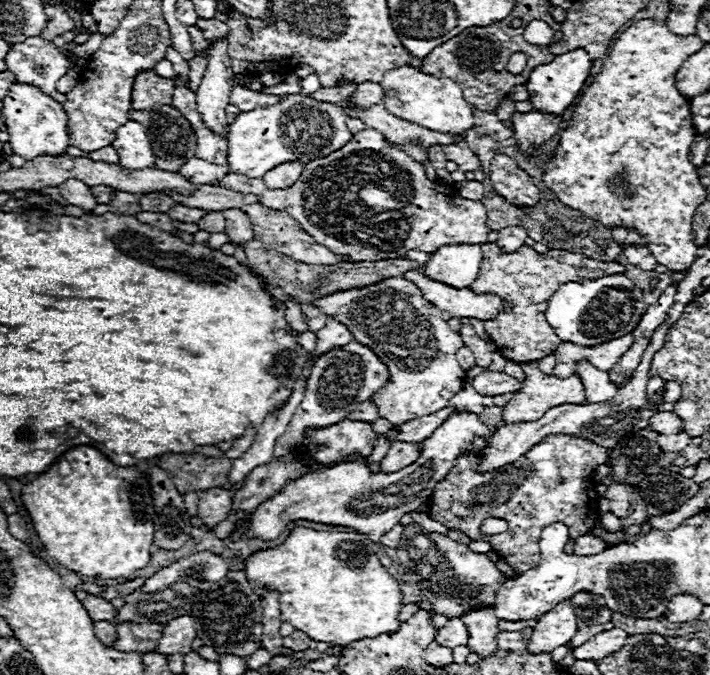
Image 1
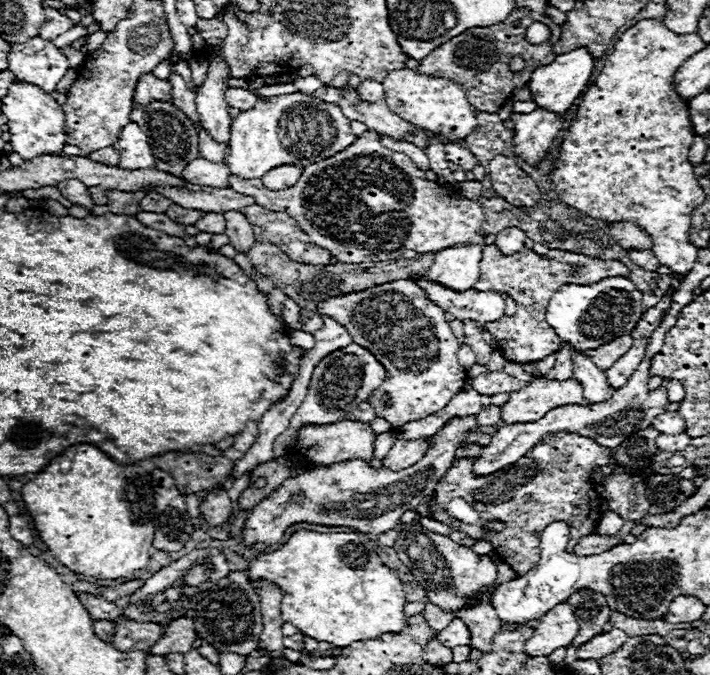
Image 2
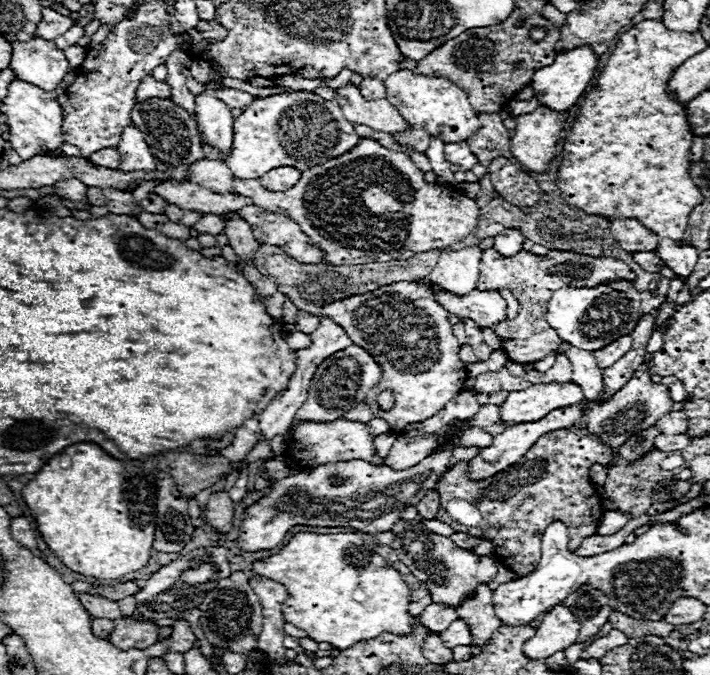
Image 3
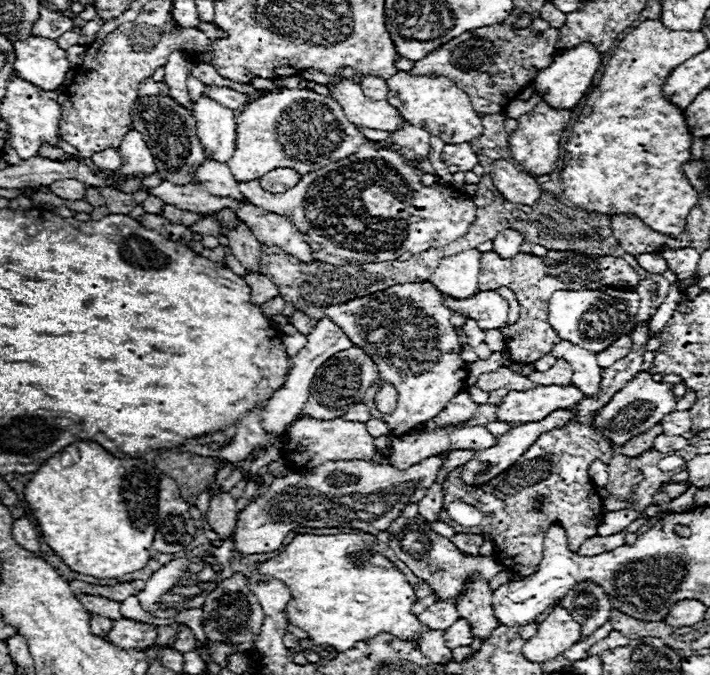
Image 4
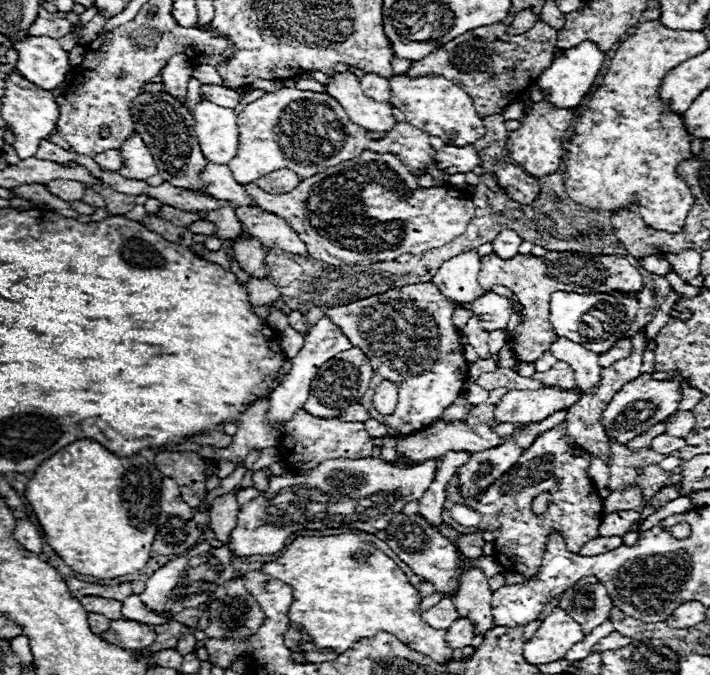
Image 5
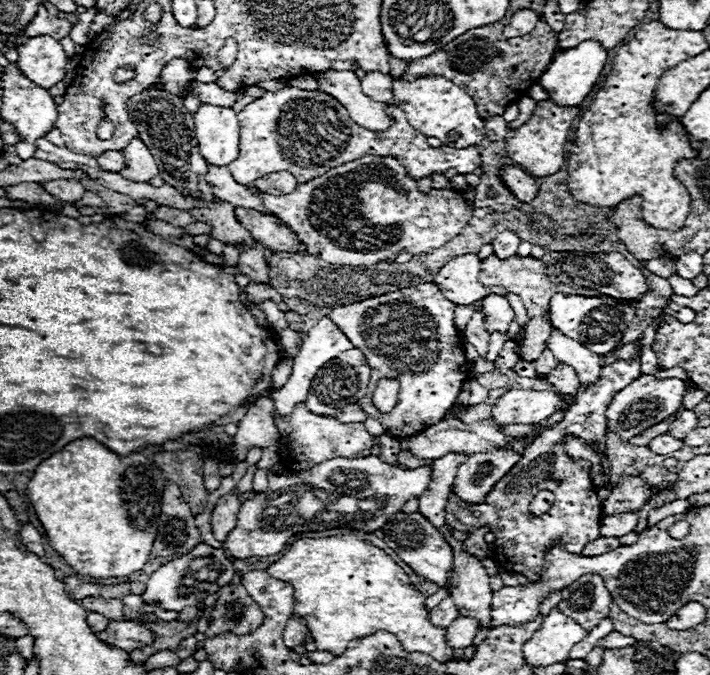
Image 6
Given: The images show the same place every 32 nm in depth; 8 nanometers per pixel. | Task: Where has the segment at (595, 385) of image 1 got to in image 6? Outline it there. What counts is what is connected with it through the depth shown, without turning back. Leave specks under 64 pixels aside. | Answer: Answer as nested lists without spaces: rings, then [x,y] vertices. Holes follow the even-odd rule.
[[[552,326],[552,334],[548,338],[548,348],[554,352],[554,356],[572,366],[580,378],[580,386],[586,388],[592,382],[598,380],[600,376],[600,356],[590,352],[586,346],[582,346],[580,342],[574,342],[572,338],[562,336],[562,332]]]

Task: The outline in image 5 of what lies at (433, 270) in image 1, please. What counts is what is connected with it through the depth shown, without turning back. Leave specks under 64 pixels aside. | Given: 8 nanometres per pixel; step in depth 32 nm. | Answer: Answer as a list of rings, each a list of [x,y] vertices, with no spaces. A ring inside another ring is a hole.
[[[464,252],[446,260],[434,274],[432,282],[438,286],[442,294],[446,294],[446,298],[464,304],[488,292],[482,290],[482,286],[478,284],[478,272],[480,272],[478,252]]]

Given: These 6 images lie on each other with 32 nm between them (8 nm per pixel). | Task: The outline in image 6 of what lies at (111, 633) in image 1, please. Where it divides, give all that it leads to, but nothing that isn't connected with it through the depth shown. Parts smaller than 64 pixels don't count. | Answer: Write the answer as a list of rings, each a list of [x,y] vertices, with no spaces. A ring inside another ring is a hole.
[[[88,612],[88,614],[86,614],[86,622],[88,622],[88,626],[90,626],[92,632],[106,630],[106,626],[108,626],[108,620],[106,620],[104,616],[96,614],[96,612]]]

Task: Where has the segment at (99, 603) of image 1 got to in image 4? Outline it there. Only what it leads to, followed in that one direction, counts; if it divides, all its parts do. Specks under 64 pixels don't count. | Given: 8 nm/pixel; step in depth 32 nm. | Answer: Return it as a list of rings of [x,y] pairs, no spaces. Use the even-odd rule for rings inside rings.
[[[80,596],[78,600],[82,602],[82,606],[90,614],[98,614],[98,616],[104,616],[104,618],[110,618],[110,620],[122,618],[122,614],[120,614],[120,602],[106,600],[102,596]]]

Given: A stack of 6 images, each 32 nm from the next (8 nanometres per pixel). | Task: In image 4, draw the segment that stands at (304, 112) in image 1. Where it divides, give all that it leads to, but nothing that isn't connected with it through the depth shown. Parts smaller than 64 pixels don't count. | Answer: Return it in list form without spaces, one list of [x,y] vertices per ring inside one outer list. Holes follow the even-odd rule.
[[[282,88],[250,102],[236,118],[236,152],[226,162],[238,182],[258,180],[276,168],[298,170],[300,176],[356,154],[368,138],[348,122],[342,106],[312,90]]]

